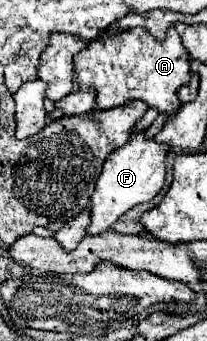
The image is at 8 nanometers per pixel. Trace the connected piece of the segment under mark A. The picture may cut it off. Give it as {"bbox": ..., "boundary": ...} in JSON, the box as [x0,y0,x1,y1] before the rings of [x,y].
{"bbox":[73,28,191,116],"boundary":[[[131,28],[131,30],[123,30],[123,32],[111,32],[111,34],[107,34],[107,30],[103,30],[103,34],[99,34],[99,38],[91,40],[91,44],[87,48],[83,48],[81,52],[77,52],[73,56],[73,64],[75,64],[79,88],[95,88],[99,110],[121,106],[131,100],[145,100],[149,106],[155,106],[159,112],[173,116],[179,108],[177,88],[187,84],[187,80],[191,78],[191,62],[189,62],[187,50],[183,48],[175,28],[167,30],[165,40],[157,40],[151,32],[145,32],[145,28]]]}

